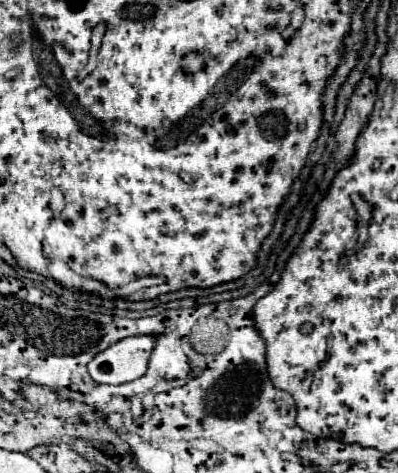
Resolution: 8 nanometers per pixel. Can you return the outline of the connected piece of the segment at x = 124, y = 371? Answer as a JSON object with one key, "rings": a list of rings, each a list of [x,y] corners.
{"rings":[[[154,335],[126,337],[116,345],[108,347],[106,351],[98,353],[88,363],[88,371],[98,383],[122,385],[128,381],[136,381],[146,373],[154,345]]]}

